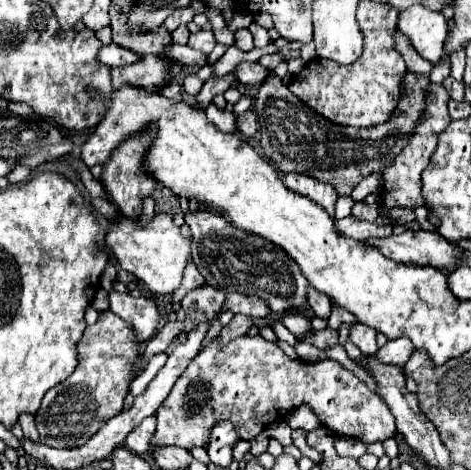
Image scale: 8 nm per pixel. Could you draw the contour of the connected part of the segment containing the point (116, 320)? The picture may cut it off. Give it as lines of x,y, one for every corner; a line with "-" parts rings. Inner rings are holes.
110,309
102,311
98,321
88,325
78,341
76,371
54,387
58,393
50,391
50,397
44,397
44,405
36,413
40,441
50,437
50,443
44,445
54,449
74,449
84,445
110,417
122,413
124,399
130,393
132,371
140,363
140,357
142,347
134,341
132,327

